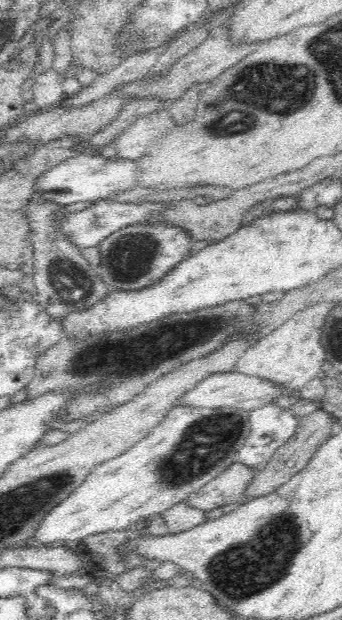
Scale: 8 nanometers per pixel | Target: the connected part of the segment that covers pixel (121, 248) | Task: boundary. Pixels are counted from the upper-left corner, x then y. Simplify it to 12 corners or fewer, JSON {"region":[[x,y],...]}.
{"region":[[139,223],[98,245],[110,291],[159,283],[195,241],[179,226]]}

